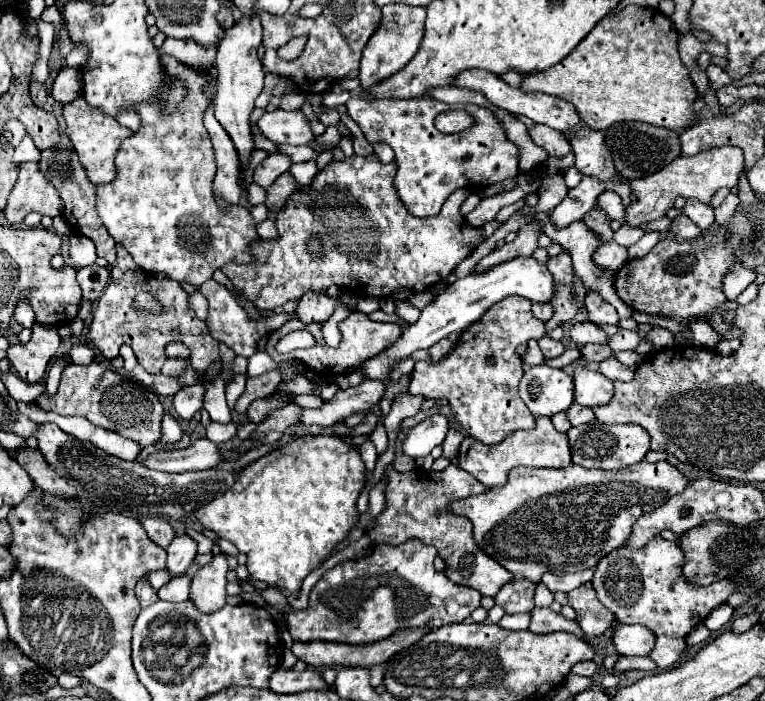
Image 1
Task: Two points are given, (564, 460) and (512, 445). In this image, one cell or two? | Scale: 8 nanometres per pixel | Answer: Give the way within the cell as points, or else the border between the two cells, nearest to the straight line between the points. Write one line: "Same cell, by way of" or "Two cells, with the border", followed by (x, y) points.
Same cell, by way of (540, 446)

